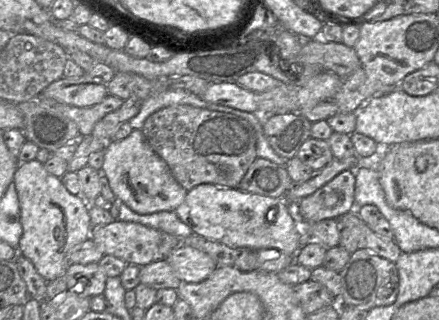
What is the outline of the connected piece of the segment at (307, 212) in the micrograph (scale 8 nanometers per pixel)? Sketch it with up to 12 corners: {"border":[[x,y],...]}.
{"border":[[344,170],[297,204],[308,223],[355,209],[355,171]]}

